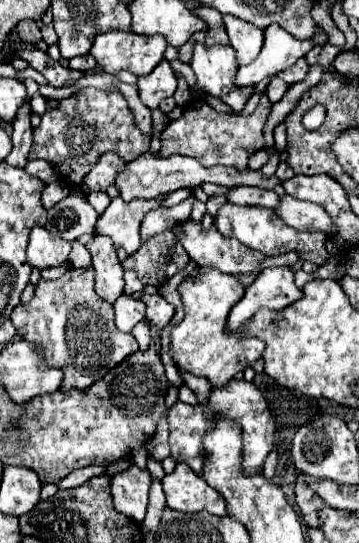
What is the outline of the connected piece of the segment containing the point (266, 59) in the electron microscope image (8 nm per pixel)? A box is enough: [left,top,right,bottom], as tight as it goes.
[236,24,312,86]

